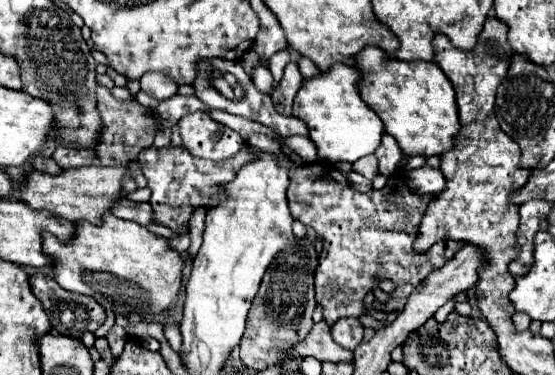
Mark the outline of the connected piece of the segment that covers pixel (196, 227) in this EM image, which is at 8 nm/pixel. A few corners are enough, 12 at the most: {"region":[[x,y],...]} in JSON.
{"region":[[197,207],[189,219],[191,247],[189,255],[195,255],[203,237],[203,207]]}

